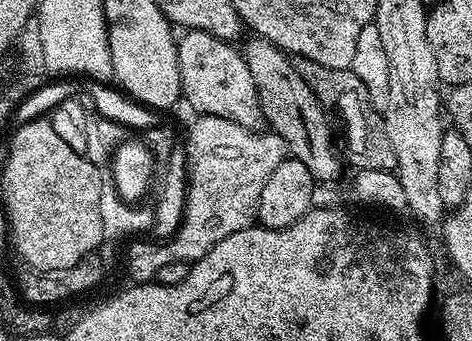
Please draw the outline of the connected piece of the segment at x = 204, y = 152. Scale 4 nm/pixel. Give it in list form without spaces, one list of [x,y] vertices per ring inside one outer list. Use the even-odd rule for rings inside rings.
[[[200,115],[195,118],[197,121],[193,123],[192,126],[188,129],[188,139],[186,138],[186,146],[187,146],[187,166],[188,166],[188,187],[187,187],[187,197],[185,199],[185,205],[184,205],[184,215],[180,221],[180,225],[177,226],[175,233],[172,234],[172,236],[168,237],[167,239],[149,239],[150,241],[138,241],[142,239],[136,239],[133,241],[136,241],[133,243],[132,246],[128,249],[128,273],[133,278],[131,279],[133,282],[136,283],[148,283],[151,282],[154,277],[156,276],[157,272],[161,270],[163,266],[166,265],[166,263],[178,263],[179,261],[186,261],[189,263],[195,263],[200,260],[201,257],[205,257],[208,252],[211,251],[211,249],[217,245],[218,243],[222,243],[222,239],[226,239],[226,235],[234,235],[234,231],[242,231],[243,229],[250,229],[253,228],[257,224],[258,218],[256,215],[256,212],[258,211],[258,199],[262,199],[262,187],[266,187],[266,179],[270,179],[270,175],[274,171],[274,167],[278,167],[278,163],[282,163],[284,161],[284,158],[286,156],[286,146],[284,144],[284,140],[281,139],[277,133],[271,132],[271,131],[253,131],[251,129],[247,129],[246,127],[242,127],[238,123],[234,123],[230,119],[222,119],[221,117],[209,117],[207,115]]]

